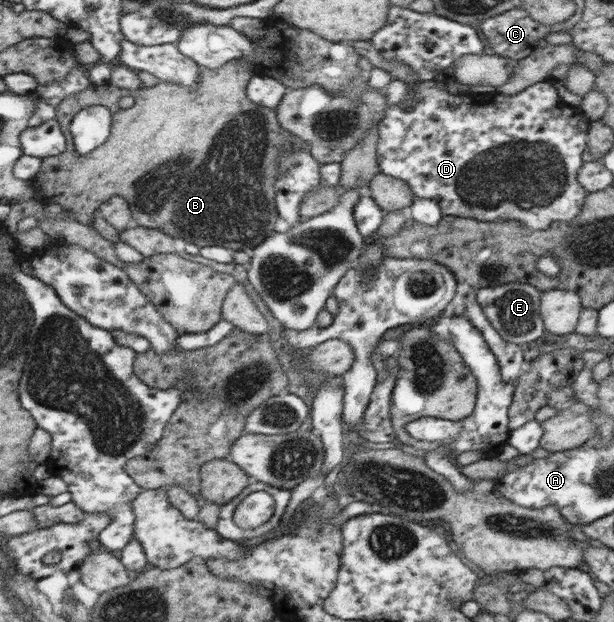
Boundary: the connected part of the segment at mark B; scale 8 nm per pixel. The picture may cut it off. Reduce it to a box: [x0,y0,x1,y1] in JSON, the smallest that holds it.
[37,58,305,247]

